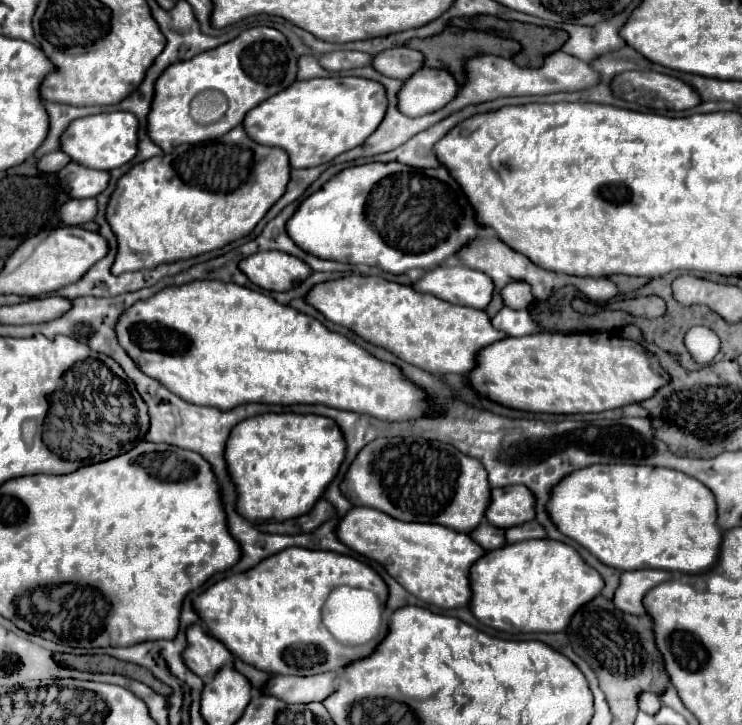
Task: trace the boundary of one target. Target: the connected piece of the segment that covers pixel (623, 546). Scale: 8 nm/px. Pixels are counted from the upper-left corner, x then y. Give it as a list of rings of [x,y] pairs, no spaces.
[[[593,464],[555,484],[545,510],[559,532],[617,570],[661,568],[703,574],[719,556],[723,534],[715,526],[715,498],[699,480],[677,470]]]

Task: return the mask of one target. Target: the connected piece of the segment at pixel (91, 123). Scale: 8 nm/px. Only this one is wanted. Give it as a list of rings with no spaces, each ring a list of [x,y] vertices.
[[[103,112],[77,118],[61,134],[61,152],[65,152],[71,158],[71,162],[77,162],[87,168],[119,168],[137,154],[137,126],[137,118],[131,112]]]

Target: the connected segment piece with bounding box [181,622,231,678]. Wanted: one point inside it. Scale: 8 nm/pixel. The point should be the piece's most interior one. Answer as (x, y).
(204, 655)

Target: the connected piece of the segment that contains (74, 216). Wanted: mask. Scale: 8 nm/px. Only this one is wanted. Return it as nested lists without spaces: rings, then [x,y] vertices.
[[[83,198],[83,200],[67,200],[65,204],[59,206],[57,210],[59,220],[67,226],[79,226],[85,222],[91,222],[97,214],[97,202],[93,198]]]

